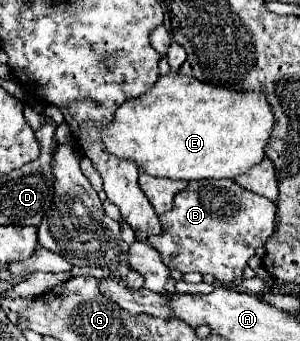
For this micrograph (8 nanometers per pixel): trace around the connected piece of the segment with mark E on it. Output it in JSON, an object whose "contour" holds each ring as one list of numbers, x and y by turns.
{"contour":[[170,72,160,76,150,92,124,102,102,140,118,158,136,160,150,176,172,180,236,178,266,156,276,116,266,96,256,90,232,90,206,84,192,76]]}

